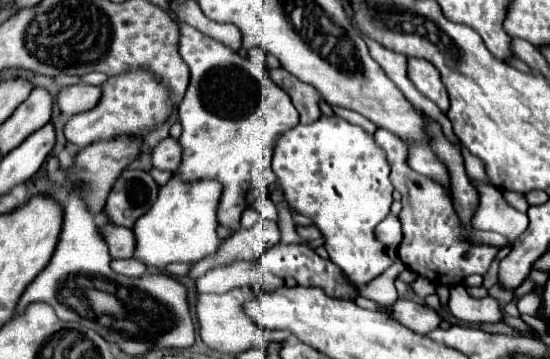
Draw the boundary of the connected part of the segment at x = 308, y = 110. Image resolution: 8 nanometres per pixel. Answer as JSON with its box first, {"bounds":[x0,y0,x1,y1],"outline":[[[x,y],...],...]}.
{"bounds":[272,68,322,124],"outline":[[[284,68],[274,70],[272,80],[292,98],[292,104],[300,114],[300,124],[312,124],[322,116],[320,96],[316,94],[316,90],[312,90],[312,86],[306,86],[298,78],[292,78],[292,74],[288,74]]]}

